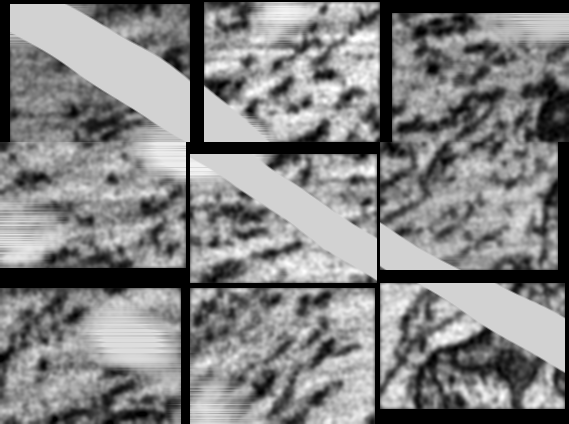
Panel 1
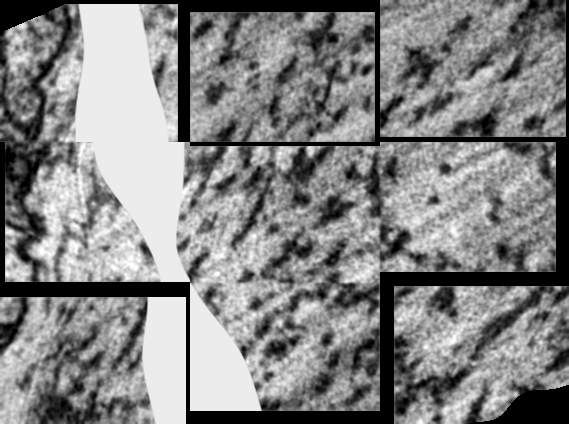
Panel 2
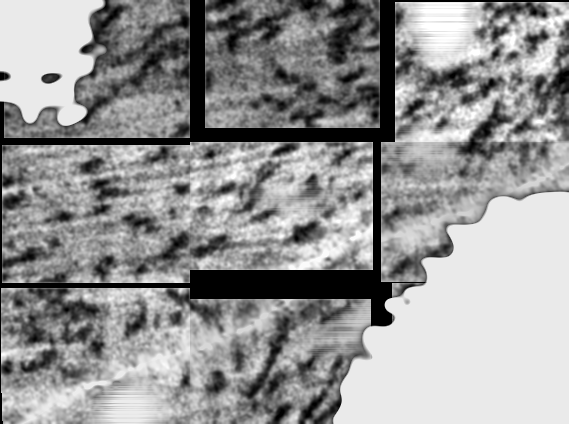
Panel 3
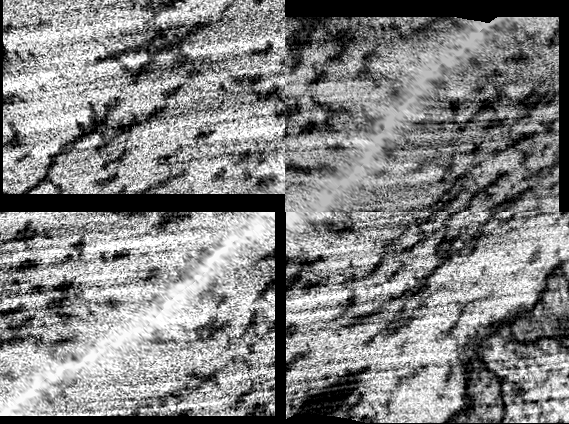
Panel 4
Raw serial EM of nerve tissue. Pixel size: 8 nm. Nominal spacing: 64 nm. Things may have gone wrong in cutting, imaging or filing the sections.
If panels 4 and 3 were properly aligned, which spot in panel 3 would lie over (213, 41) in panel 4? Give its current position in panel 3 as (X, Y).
(240, 61)

